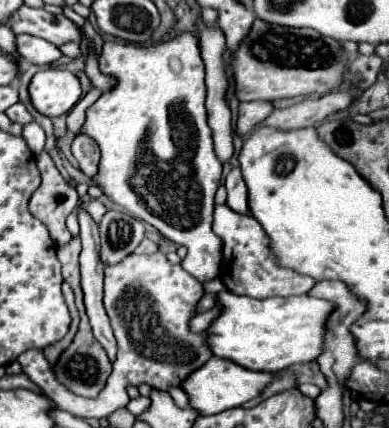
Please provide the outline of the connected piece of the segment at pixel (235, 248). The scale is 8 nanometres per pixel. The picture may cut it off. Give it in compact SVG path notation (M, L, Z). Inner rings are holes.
M227 204L215 206L213 232L223 240L221 280L233 294L249 298L295 296L295 294L307 294L307 290L315 286L313 278L277 264L277 258L269 248L269 236L265 234L263 226L251 216L235 214Z

